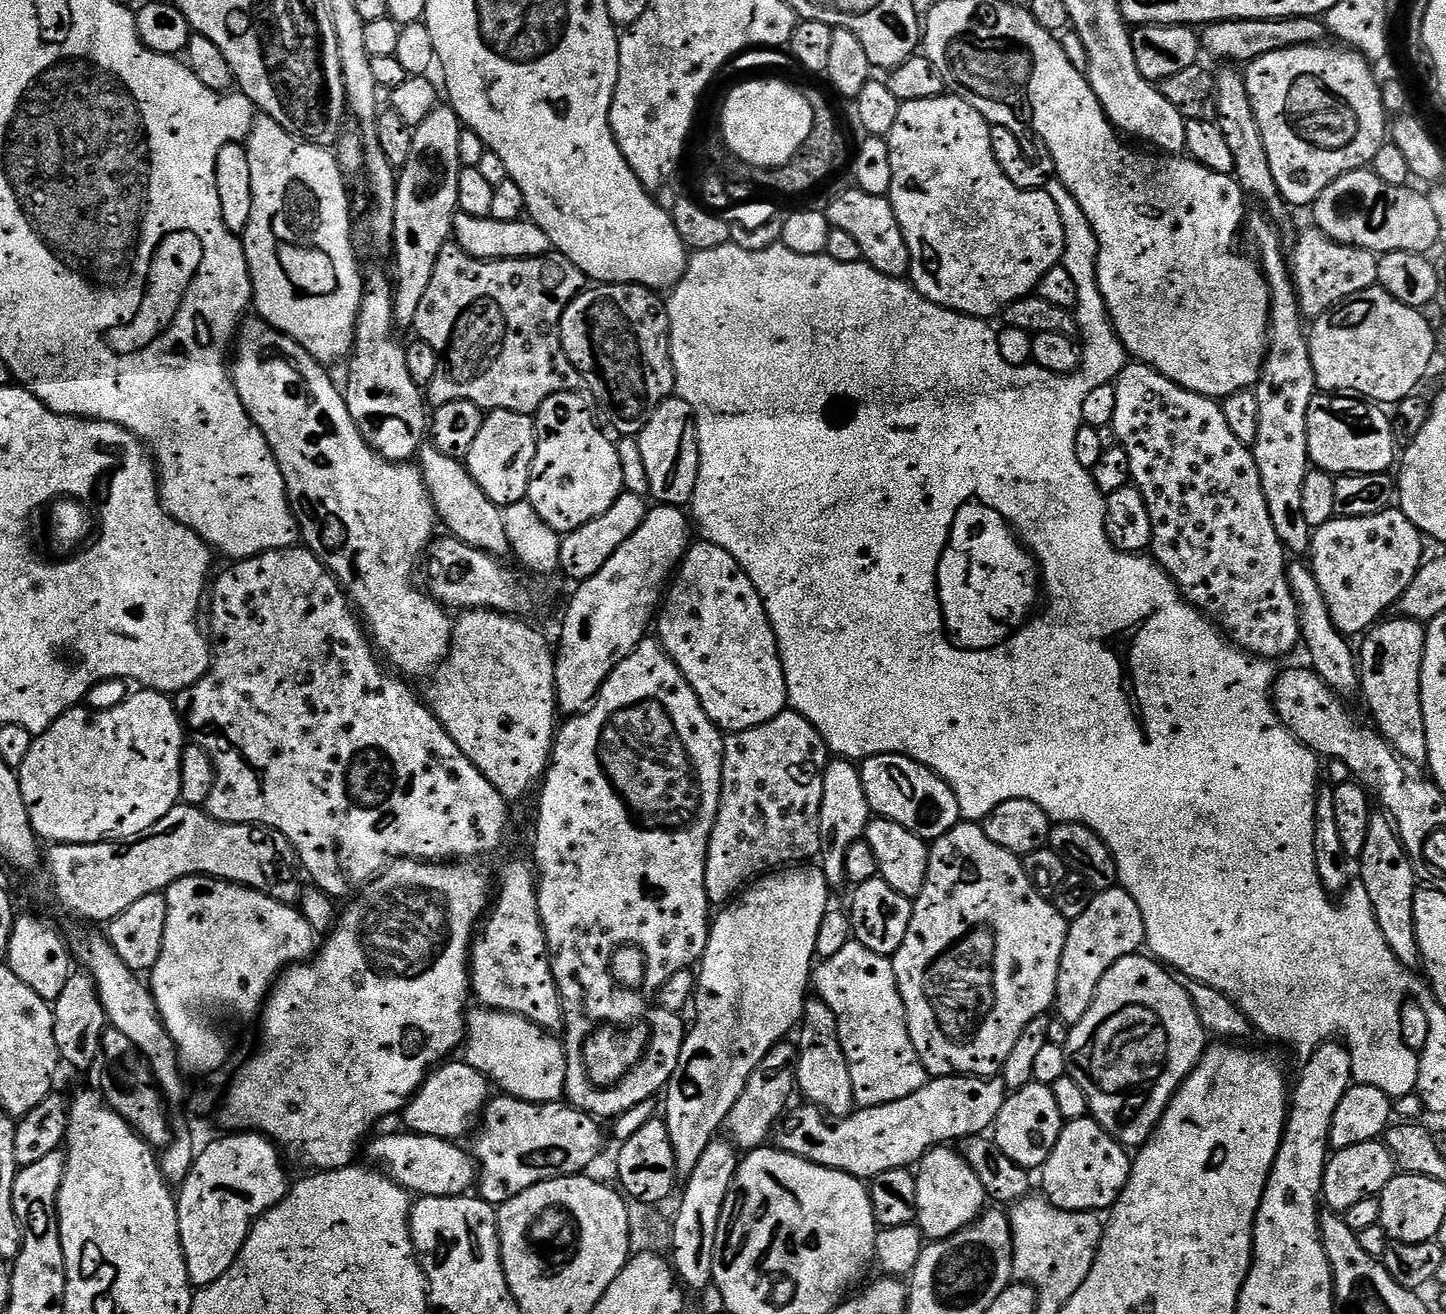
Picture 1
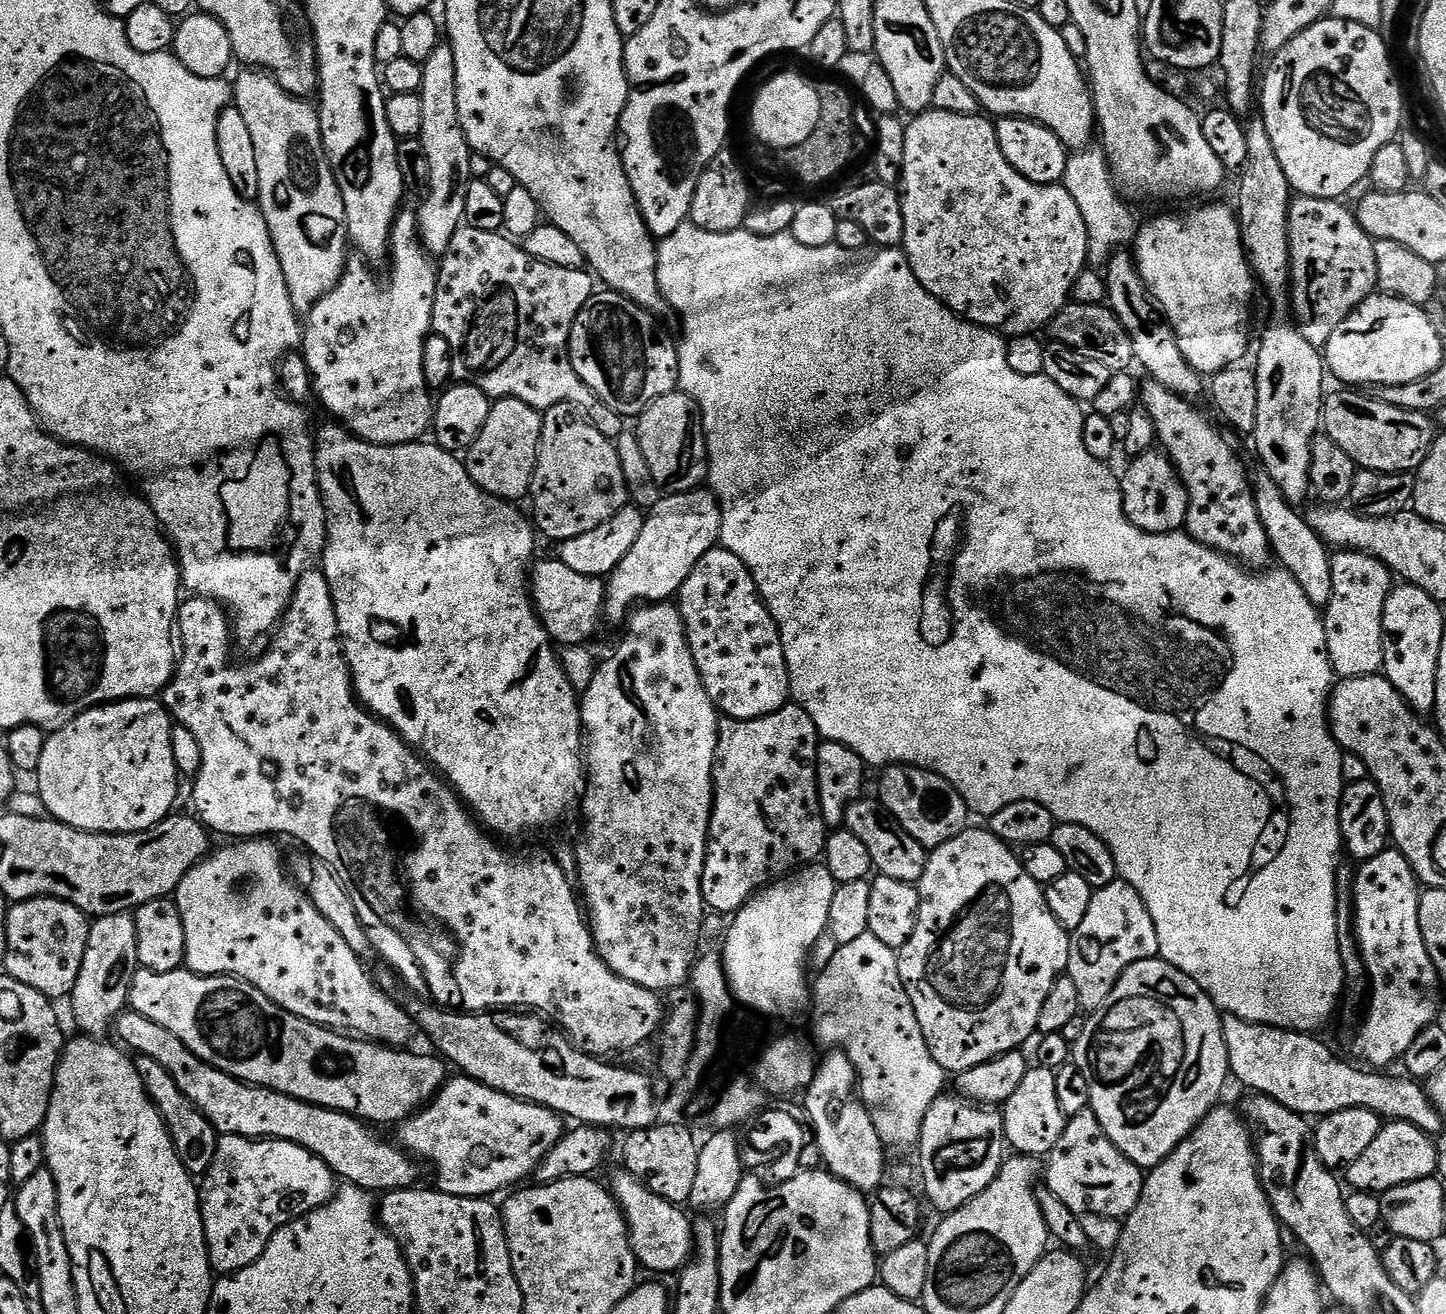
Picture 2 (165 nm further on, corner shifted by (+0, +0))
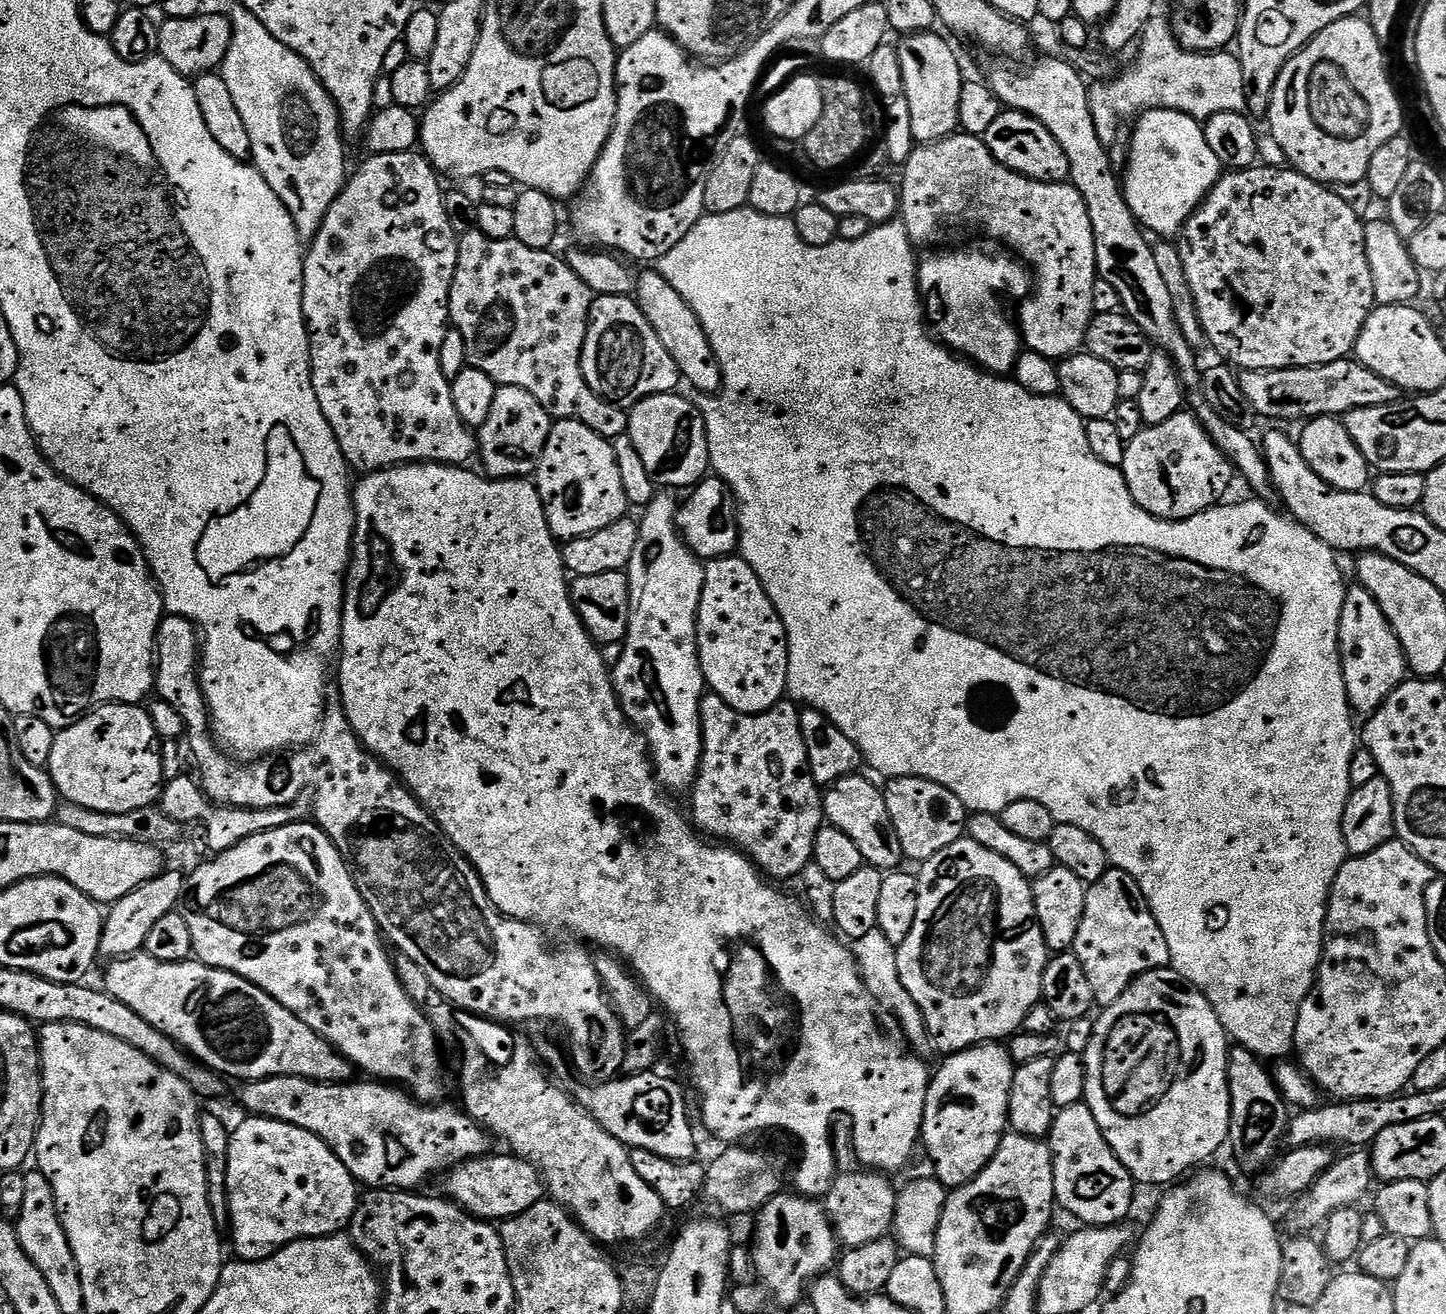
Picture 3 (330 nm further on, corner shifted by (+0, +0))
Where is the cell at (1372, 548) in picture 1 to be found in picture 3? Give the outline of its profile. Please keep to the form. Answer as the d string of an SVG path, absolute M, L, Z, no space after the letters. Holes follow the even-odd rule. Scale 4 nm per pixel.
M1352 586L1344 599L1340 619L1340 661L1348 703L1353 713L1367 718L1384 705L1409 671L1404 651L1376 599L1366 589Z

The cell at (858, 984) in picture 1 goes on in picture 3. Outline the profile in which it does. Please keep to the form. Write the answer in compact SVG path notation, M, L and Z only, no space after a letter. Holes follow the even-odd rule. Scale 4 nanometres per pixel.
M878 930L871 932L854 942L856 965L860 968L860 976L863 978L865 986L868 987L868 992L872 995L873 1000L885 1013L887 1013L886 1011L892 1012L893 1018L900 1023L899 1031L905 1041L917 1053L925 1054L924 1052L928 1051L931 1053L934 1045L928 1039L928 1027L922 1018L922 1010L918 1010L918 1002L914 1002L914 998L910 998L910 994L902 986L902 978L898 974L896 949L897 945L891 944L886 939L886 934L882 934Z

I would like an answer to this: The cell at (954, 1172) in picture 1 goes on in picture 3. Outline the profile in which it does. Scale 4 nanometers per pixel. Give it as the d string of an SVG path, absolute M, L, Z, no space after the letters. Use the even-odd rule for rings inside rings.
M1003 1043L977 1044L961 1052L954 1052L943 1057L944 1065L935 1069L928 1090L928 1105L924 1111L924 1130L922 1148L928 1151L932 1164L936 1167L935 1179L951 1190L969 1184L979 1172L994 1158L1000 1145L1000 1139L1006 1135L1008 1122L1008 1103L1010 1090L1014 1082L1016 1068L1012 1055Z

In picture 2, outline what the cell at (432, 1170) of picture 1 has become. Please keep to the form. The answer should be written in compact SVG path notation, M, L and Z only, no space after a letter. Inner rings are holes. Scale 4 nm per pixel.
M121 1012L116 1017L115 1032L115 1039L125 1049L131 1050L136 1056L154 1058L154 1062L158 1062L158 1066L162 1066L162 1070L166 1070L166 1074L170 1074L174 1082L178 1082L178 1090L182 1090L182 1094L186 1094L186 1098L194 1102L196 1109L216 1127L220 1136L294 1142L310 1150L310 1154L322 1158L332 1175L344 1184L352 1184L363 1192L397 1192L403 1188L417 1187L421 1183L421 1165L403 1148L393 1141L392 1145L390 1141L383 1140L376 1133L379 1131L373 1130L365 1121L358 1120L355 1116L348 1116L338 1110L319 1108L317 1104L307 1104L269 1088L243 1084L194 1055L181 1040L170 1034L170 1030L166 1030L166 1026L158 1026L150 1022L150 1018L137 1012Z

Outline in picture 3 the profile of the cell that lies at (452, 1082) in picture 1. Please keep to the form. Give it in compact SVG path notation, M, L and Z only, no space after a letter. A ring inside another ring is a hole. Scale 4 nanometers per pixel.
M141 950L134 956L122 956L107 965L103 987L118 1002L126 1002L134 1014L146 1018L150 1026L172 1037L189 1056L200 1061L205 1068L220 1073L221 1077L233 1076L239 1082L265 1080L275 1076L301 1076L323 1084L338 1084L353 1079L354 1065L341 1056L331 1042L322 1038L302 1018L295 1016L270 994L252 984L245 976L212 968L189 958L178 962L158 962Z

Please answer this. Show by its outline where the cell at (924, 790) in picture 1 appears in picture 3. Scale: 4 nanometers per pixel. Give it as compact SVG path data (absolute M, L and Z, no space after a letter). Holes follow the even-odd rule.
M897 776L887 781L883 789L886 810L890 810L890 822L898 830L902 850L909 861L923 862L934 858L946 846L962 839L966 832L966 810L946 786L917 776Z

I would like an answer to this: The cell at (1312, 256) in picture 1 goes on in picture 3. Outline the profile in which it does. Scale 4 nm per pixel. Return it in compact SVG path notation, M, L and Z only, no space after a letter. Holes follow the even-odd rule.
M1253 166L1229 171L1221 175L1219 182L1210 190L1200 207L1186 222L1179 237L1180 264L1184 267L1184 280L1196 299L1196 312L1200 315L1200 328L1208 340L1221 352L1229 365L1245 372L1273 372L1283 368L1317 368L1330 362L1347 360L1356 351L1356 343L1366 326L1368 316L1377 307L1374 294L1374 274L1370 274L1370 262L1366 258L1364 241L1365 221L1339 196L1339 191L1319 184L1303 176L1291 166L1269 168Z

